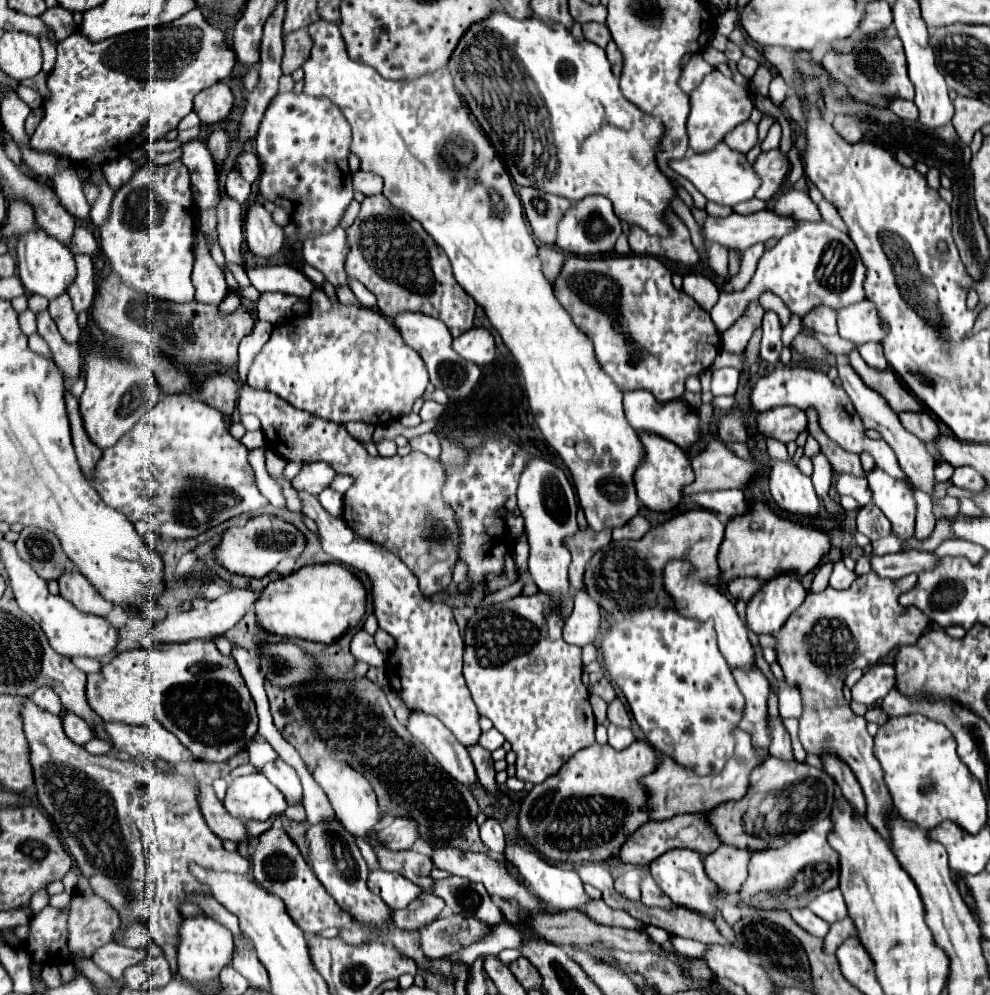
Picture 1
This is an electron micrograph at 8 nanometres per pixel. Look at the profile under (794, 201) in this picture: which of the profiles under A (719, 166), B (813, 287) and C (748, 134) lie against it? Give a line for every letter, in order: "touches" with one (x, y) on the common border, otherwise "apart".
A: apart
B: touches (809, 220)
C: apart

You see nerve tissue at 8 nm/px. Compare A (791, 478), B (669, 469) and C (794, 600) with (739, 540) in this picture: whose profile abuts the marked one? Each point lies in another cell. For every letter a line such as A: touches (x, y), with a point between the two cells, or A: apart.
A: touches (786, 515)
B: apart
C: touches (783, 573)

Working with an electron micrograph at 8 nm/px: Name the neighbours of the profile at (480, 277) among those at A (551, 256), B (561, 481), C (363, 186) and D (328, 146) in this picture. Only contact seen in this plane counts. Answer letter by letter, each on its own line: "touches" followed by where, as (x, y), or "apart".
A: touches (540, 267)
B: touches (571, 482)
C: touches (378, 175)
D: touches (338, 109)

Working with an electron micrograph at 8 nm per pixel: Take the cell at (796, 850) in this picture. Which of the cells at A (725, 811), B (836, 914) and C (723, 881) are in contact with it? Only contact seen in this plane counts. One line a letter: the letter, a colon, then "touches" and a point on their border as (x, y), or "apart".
A: touches (761, 849)
B: touches (821, 894)
C: touches (747, 874)

